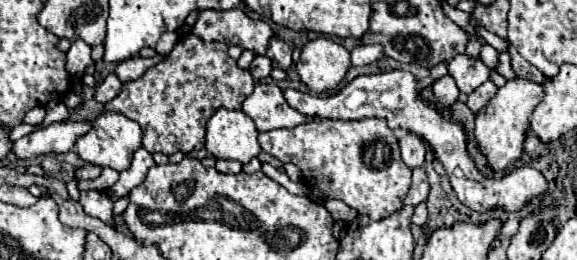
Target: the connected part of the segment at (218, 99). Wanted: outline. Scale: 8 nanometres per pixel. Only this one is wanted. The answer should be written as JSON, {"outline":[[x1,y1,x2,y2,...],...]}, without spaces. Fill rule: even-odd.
{"outline":[[190,33,176,43,164,61,150,67,138,81,124,83,120,95,106,103,104,111,122,113,136,121,144,133,142,147,150,153,192,153,204,147,206,123,216,109,240,109,252,89,252,75,248,69,240,69,236,65,228,55,226,43,206,43]]}

